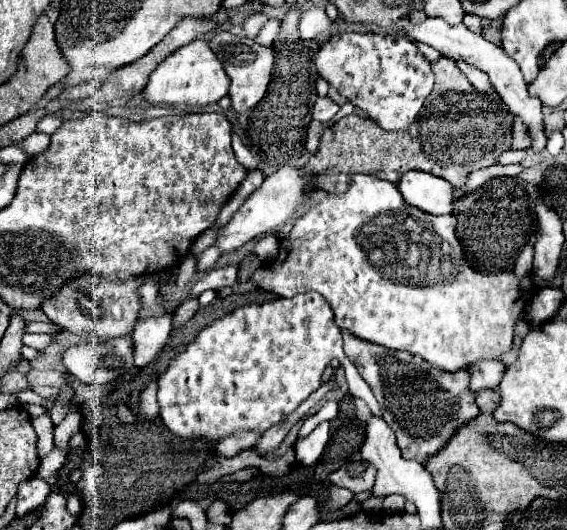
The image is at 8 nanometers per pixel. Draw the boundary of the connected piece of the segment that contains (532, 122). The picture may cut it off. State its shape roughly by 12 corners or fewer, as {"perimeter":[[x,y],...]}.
{"perimeter":[[407,22],[403,34],[483,70],[531,138],[545,150],[541,102],[519,66],[465,24]]}

